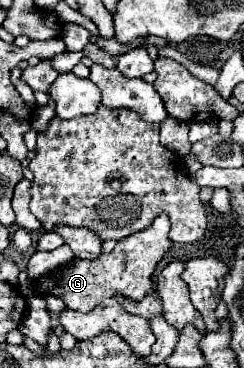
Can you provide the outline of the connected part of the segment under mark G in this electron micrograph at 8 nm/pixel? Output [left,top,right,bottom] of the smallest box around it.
[31,214,171,312]

